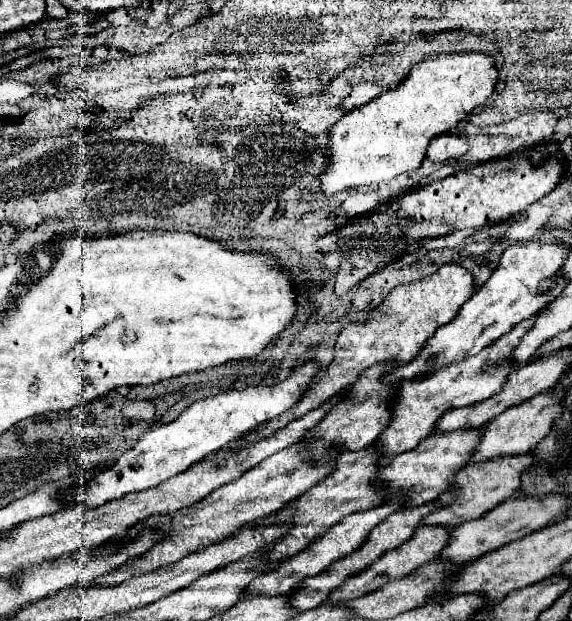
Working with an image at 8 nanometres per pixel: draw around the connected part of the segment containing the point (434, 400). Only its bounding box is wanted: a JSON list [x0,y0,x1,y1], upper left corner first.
[377,317,537,455]

